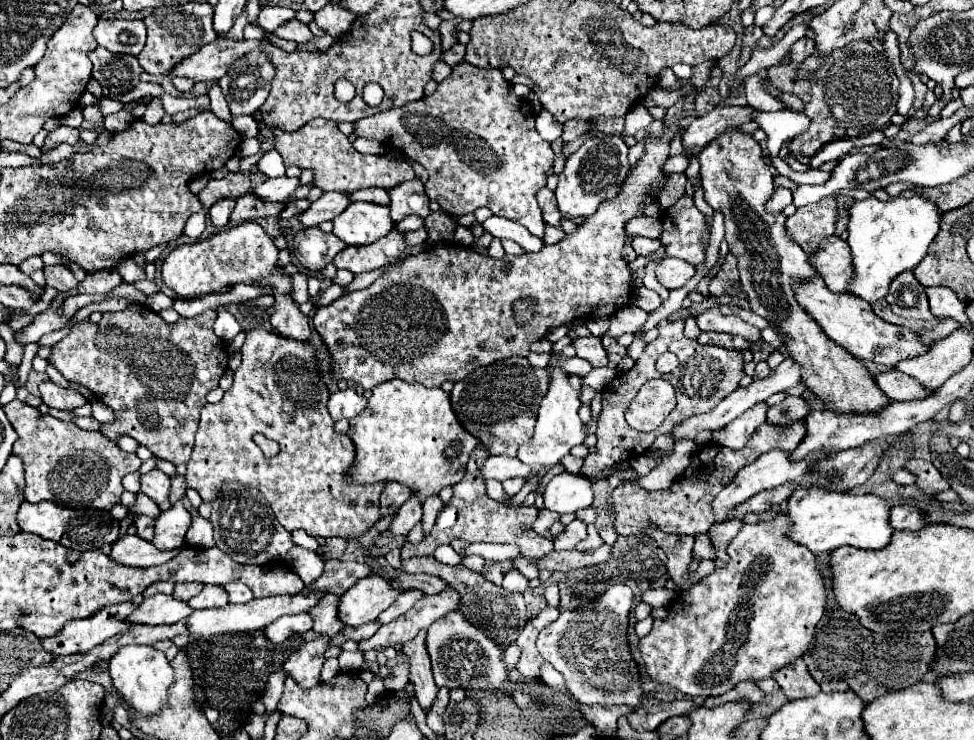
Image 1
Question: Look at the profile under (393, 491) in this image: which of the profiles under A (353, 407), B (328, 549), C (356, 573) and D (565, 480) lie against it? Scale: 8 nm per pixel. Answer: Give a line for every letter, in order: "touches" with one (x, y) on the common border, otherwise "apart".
A: apart
B: apart
C: apart
D: apart

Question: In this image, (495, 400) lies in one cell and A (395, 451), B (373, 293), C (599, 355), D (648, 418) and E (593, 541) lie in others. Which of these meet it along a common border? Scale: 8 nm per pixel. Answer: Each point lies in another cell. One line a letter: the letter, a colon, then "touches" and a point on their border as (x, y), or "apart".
A: touches (461, 422)
B: touches (490, 364)
C: apart
D: apart
E: apart

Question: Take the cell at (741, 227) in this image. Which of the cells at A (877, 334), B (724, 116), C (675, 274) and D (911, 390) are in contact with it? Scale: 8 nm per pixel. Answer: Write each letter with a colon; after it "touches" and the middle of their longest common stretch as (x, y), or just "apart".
A: touches (815, 320)
B: touches (715, 137)
C: apart
D: touches (881, 389)

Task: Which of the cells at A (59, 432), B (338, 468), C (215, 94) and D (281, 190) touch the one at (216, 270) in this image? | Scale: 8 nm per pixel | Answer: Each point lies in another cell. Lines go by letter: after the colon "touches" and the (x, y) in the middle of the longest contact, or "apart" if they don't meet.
A: apart
B: touches (285, 336)
C: apart
D: apart

